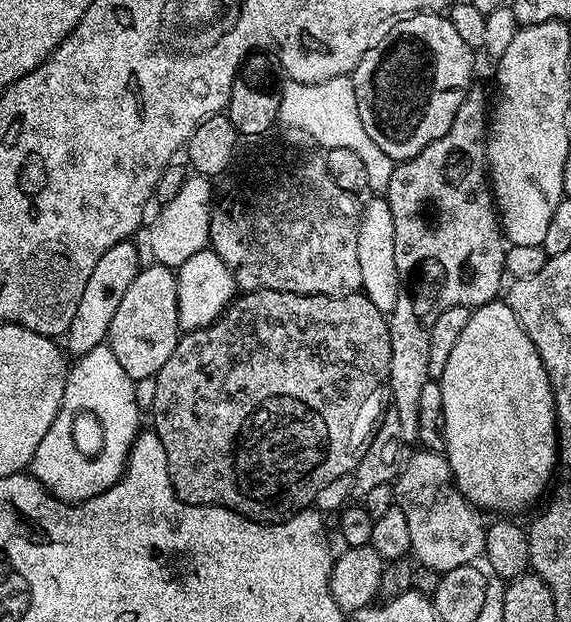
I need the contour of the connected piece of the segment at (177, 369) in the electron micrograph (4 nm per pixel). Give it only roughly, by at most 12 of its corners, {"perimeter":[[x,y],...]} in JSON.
{"perimeter":[[238,295],[156,374],[175,494],[280,524],[349,476],[391,334]]}

